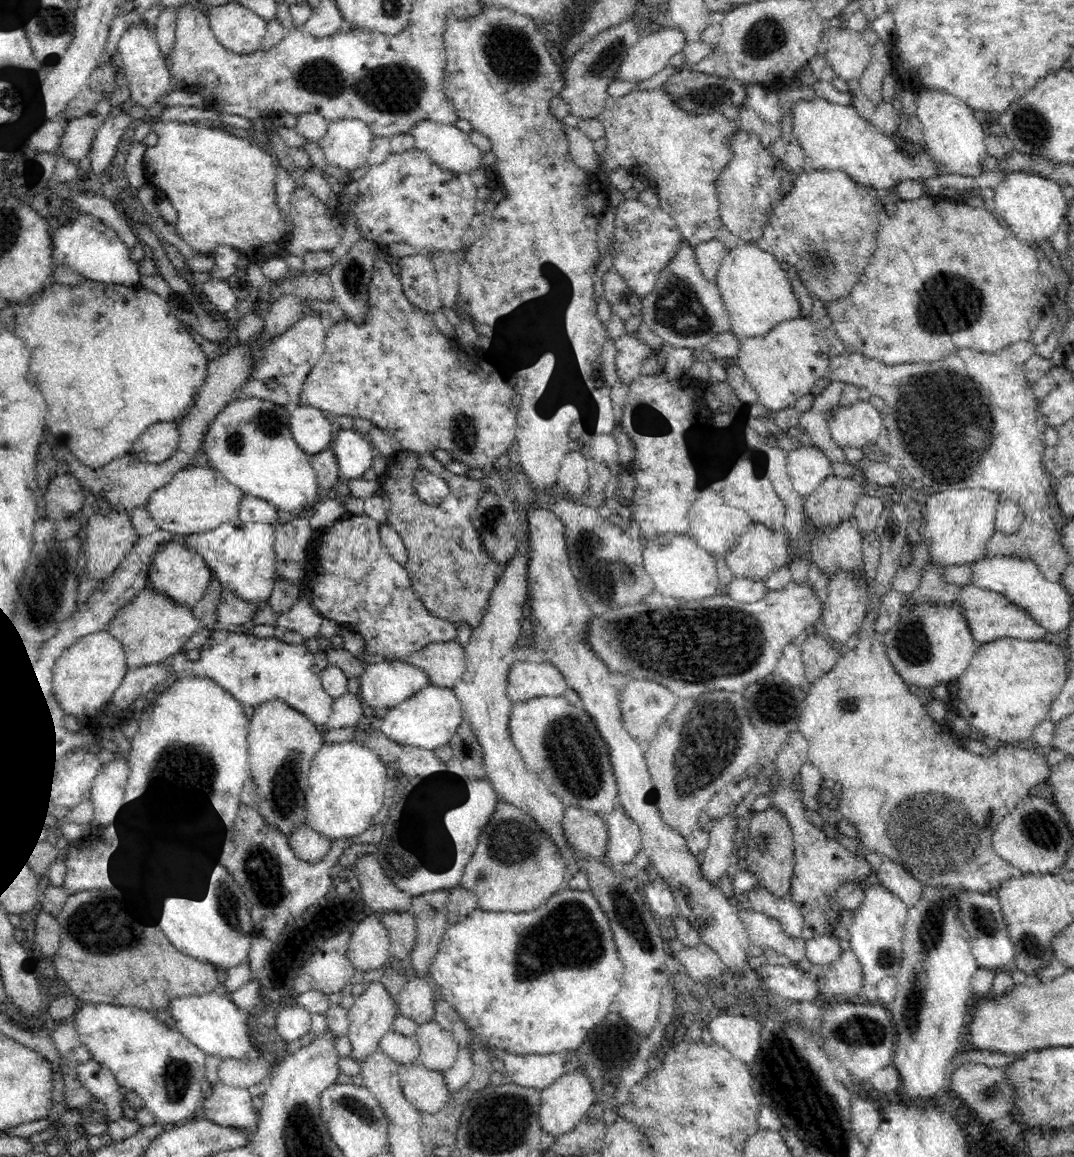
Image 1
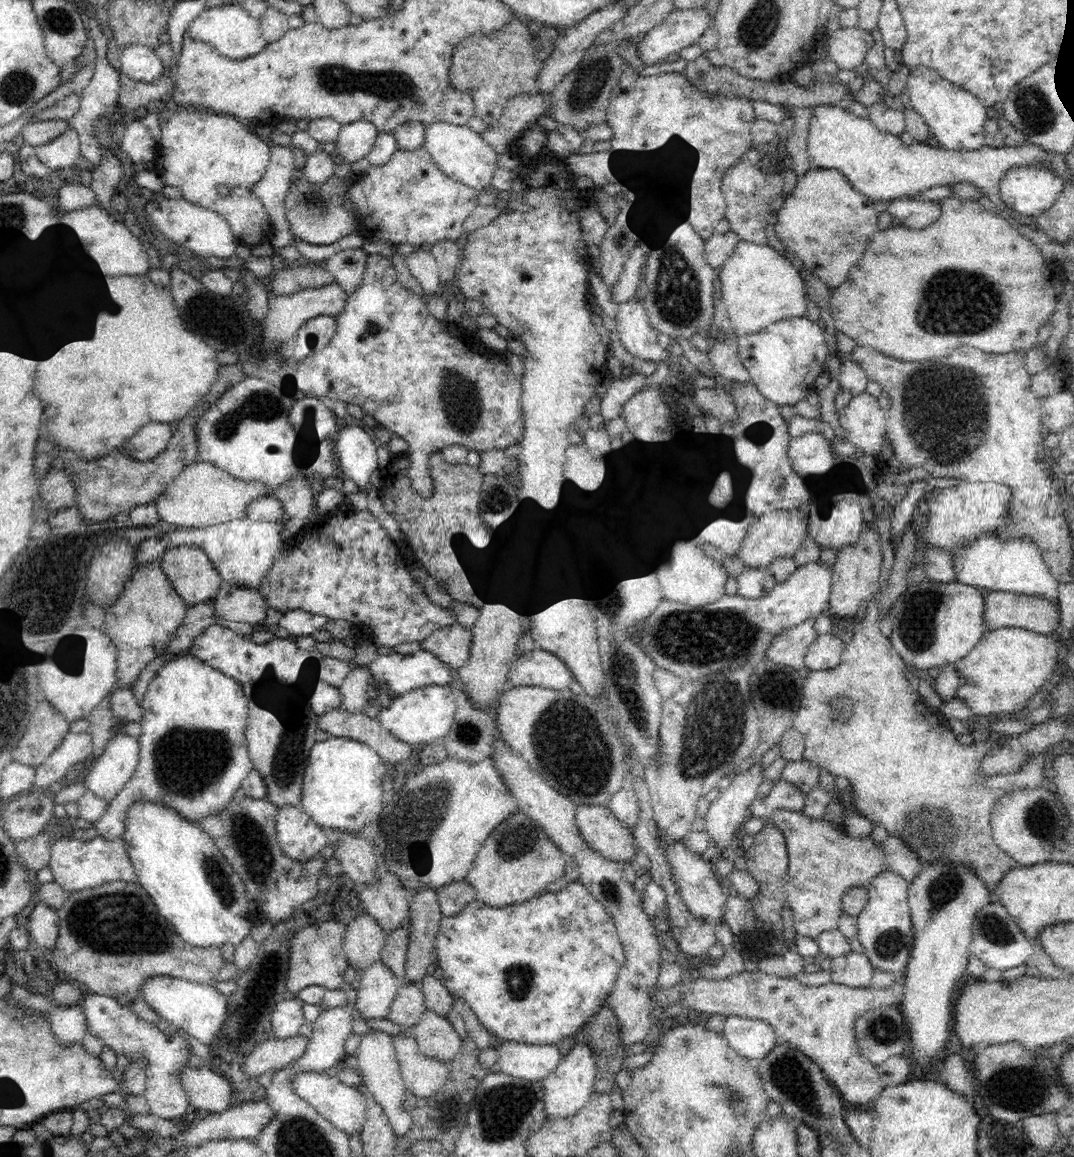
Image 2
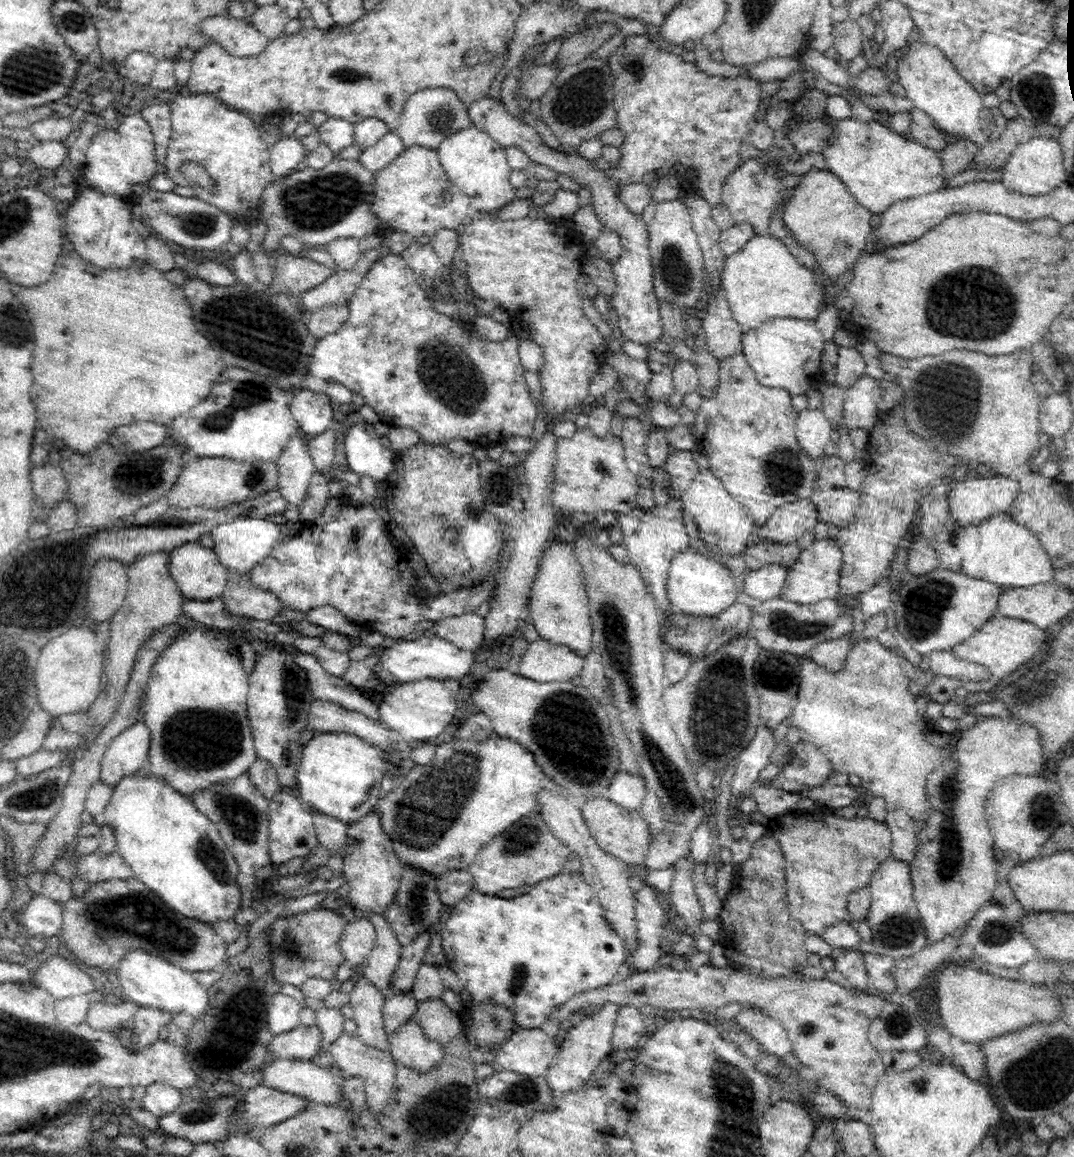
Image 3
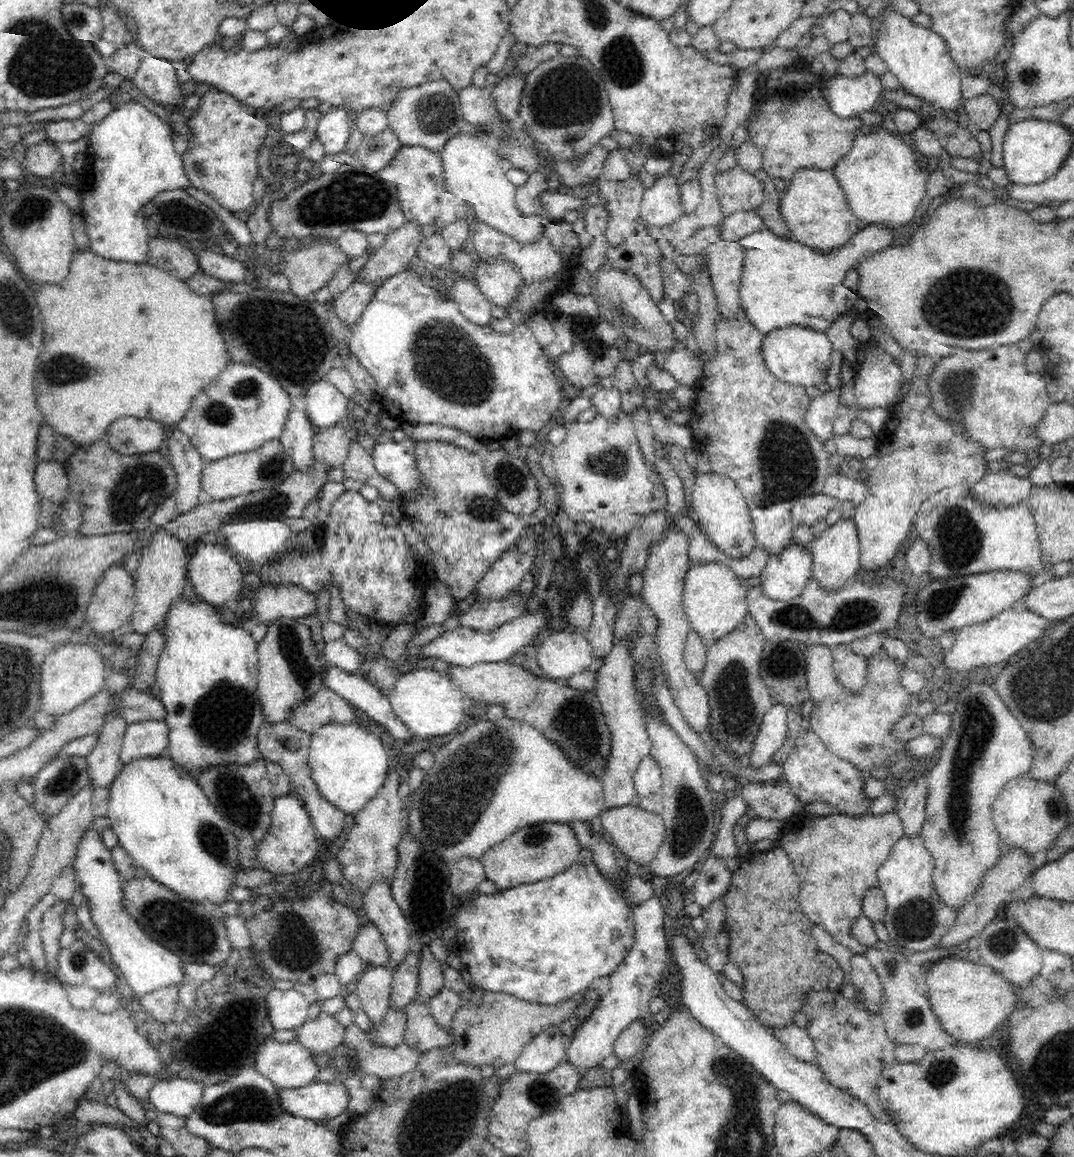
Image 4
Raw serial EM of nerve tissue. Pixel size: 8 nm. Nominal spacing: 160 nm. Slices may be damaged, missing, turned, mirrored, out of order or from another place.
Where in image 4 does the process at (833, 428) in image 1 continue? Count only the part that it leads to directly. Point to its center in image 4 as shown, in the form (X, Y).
(878, 384)

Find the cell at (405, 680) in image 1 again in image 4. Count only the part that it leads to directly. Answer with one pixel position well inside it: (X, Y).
(465, 648)

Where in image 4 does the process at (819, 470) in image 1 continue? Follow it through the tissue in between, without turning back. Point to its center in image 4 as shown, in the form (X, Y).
(819, 417)

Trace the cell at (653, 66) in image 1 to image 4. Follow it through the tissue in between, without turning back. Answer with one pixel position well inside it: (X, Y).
(707, 3)

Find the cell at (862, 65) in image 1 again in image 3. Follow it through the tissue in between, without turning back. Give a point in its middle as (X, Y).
(848, 41)

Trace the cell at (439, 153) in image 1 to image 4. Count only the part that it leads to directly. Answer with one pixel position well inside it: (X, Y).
(475, 176)

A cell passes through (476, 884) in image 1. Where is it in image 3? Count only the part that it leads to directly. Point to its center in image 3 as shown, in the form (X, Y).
(526, 853)

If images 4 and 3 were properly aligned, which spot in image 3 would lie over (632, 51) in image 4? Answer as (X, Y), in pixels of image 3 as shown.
(642, 54)

